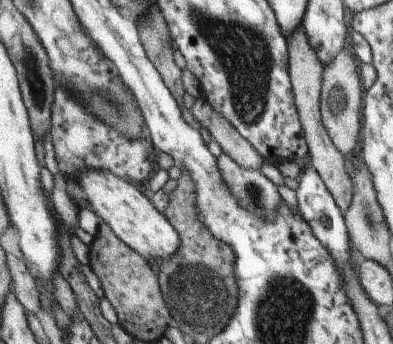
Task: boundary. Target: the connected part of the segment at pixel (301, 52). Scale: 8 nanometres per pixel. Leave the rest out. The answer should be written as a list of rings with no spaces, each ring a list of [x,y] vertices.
[[[303,24],[289,36],[285,38],[288,58],[288,73],[290,85],[294,96],[294,105],[298,114],[298,119],[303,132],[304,140],[308,150],[310,165],[321,178],[321,182],[333,197],[333,202],[341,212],[349,208],[352,197],[352,184],[343,169],[343,154],[335,148],[320,118],[319,99],[321,86],[321,62],[317,60],[313,48],[307,44],[307,36],[303,32]]]

